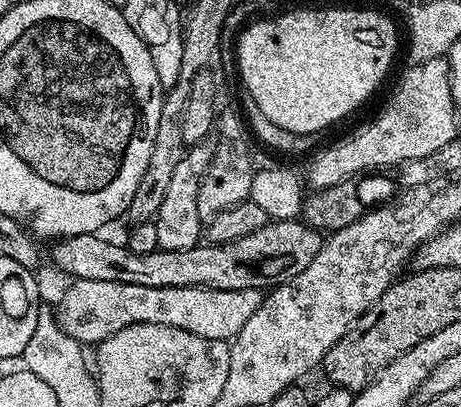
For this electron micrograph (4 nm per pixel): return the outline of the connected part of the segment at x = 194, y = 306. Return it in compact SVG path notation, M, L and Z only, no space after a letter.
M103 279L74 280L73 286L61 297L55 308L59 327L80 341L82 346L93 347L107 340L115 331L139 323L159 323L186 329L199 335L228 342L255 315L263 300L260 289L223 291L195 287L139 287L131 283L111 283Z

